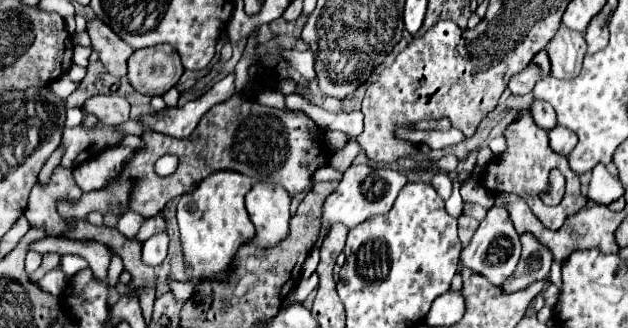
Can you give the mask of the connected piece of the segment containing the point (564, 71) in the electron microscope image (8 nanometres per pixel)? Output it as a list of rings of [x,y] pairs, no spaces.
[[[561,26],[559,32],[553,36],[553,40],[547,46],[547,52],[555,78],[559,80],[577,78],[577,74],[581,72],[581,62],[587,52],[583,36],[585,36],[583,32],[569,30],[565,26]]]

